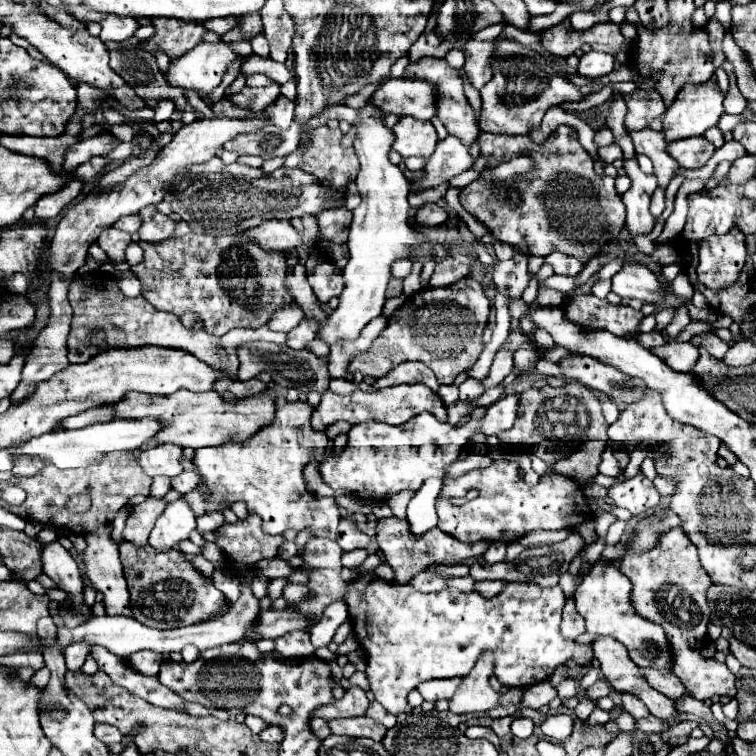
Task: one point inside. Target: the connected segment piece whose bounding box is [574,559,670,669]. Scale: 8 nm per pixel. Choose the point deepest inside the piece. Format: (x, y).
(603, 597)

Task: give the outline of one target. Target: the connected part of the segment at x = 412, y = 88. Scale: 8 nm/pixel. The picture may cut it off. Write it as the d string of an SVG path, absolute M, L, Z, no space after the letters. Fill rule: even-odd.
M388 79L374 91L368 103L374 103L382 113L412 115L416 119L434 117L434 89L424 81Z

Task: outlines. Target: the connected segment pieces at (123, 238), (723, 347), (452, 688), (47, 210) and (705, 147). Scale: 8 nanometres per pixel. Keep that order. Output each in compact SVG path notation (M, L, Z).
M108 227L106 231L102 231L102 235L98 237L98 245L100 249L108 255L108 259L112 263L122 263L124 261L124 251L126 247L132 243L132 237L124 231L118 231L114 227Z
M702 333L702 335L696 335L696 337L692 337L692 343L694 345L704 345L706 349L708 349L708 353L712 355L712 357L716 357L716 359L724 359L724 355L726 355L726 351L730 349L730 345L724 341L724 339L720 339L718 335L714 335L714 333Z
M434 679L434 681L424 681L418 685L420 695L424 697L424 701L438 701L438 699L452 699L452 695L456 693L458 685L462 683L462 679Z
M74 179L74 181L68 181L60 191L56 191L54 195L44 195L42 199L38 199L38 205L34 205L34 213L40 221L46 221L46 219L54 219L60 215L60 211L70 205L82 191L82 181Z
M694 137L694 139L680 139L674 143L666 143L666 151L670 153L670 157L678 161L680 167L700 169L712 157L714 145L704 137Z

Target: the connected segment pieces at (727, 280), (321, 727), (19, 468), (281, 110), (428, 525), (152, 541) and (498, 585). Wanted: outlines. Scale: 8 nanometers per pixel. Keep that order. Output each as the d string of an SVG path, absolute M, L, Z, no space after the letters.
M740 231L716 235L724 239L704 239L700 243L696 275L702 285L712 291L728 289L736 283L746 261L744 237Z
M314 717L314 719L310 721L310 727L312 727L312 731L318 735L318 739L326 739L328 735L332 735L332 731L330 731L330 727L328 727L328 721L326 721L326 719Z
M22 455L22 457L18 457L14 461L12 473L16 477L32 477L32 475L38 475L44 469L44 465L46 463L42 463L42 459L38 459L38 457L26 457L26 455Z
M280 95L280 97L276 99L276 103L266 109L268 119L270 119L268 123L278 125L278 127L282 127L282 129L290 127L292 115L294 115L294 105L296 105L294 101L290 101L290 99L286 99L284 95Z
M428 479L422 483L422 487L414 493L414 497L408 503L408 525L410 533L416 537L422 537L426 531L436 527L436 509L434 501L438 497L438 491L442 487L442 479Z
M182 499L172 501L164 513L158 517L156 527L148 539L148 545L154 547L158 553L174 549L180 541L188 539L190 531L196 529L196 517L190 505Z
M478 581L476 583L476 591L484 597L494 597L504 589L504 581Z

